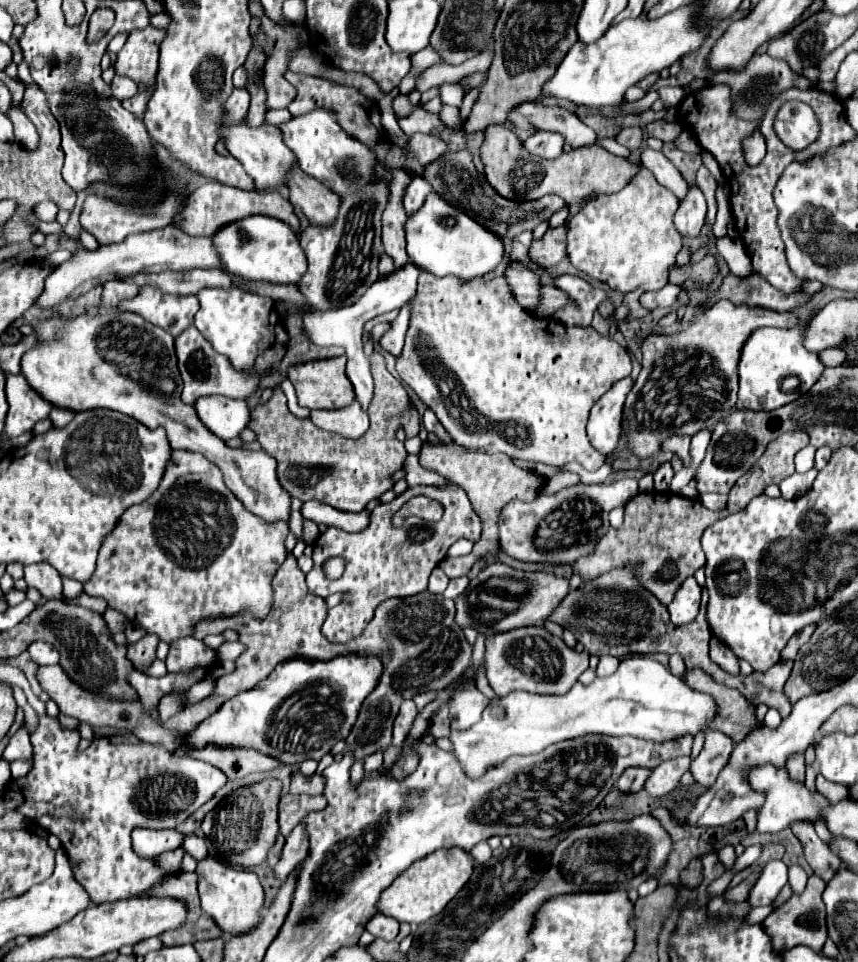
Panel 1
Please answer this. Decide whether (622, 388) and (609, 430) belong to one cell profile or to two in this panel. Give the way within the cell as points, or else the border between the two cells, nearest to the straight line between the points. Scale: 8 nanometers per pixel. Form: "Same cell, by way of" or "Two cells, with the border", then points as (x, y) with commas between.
Same cell, by way of (613, 413)

